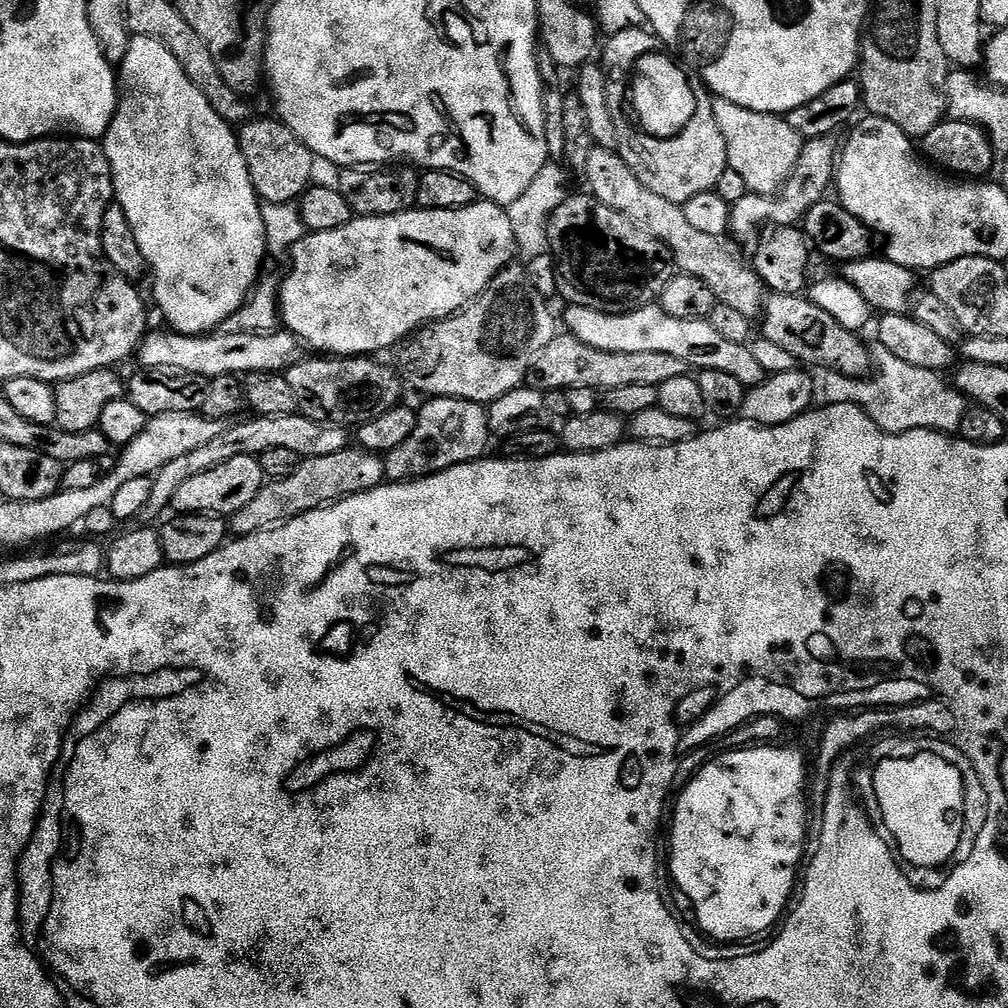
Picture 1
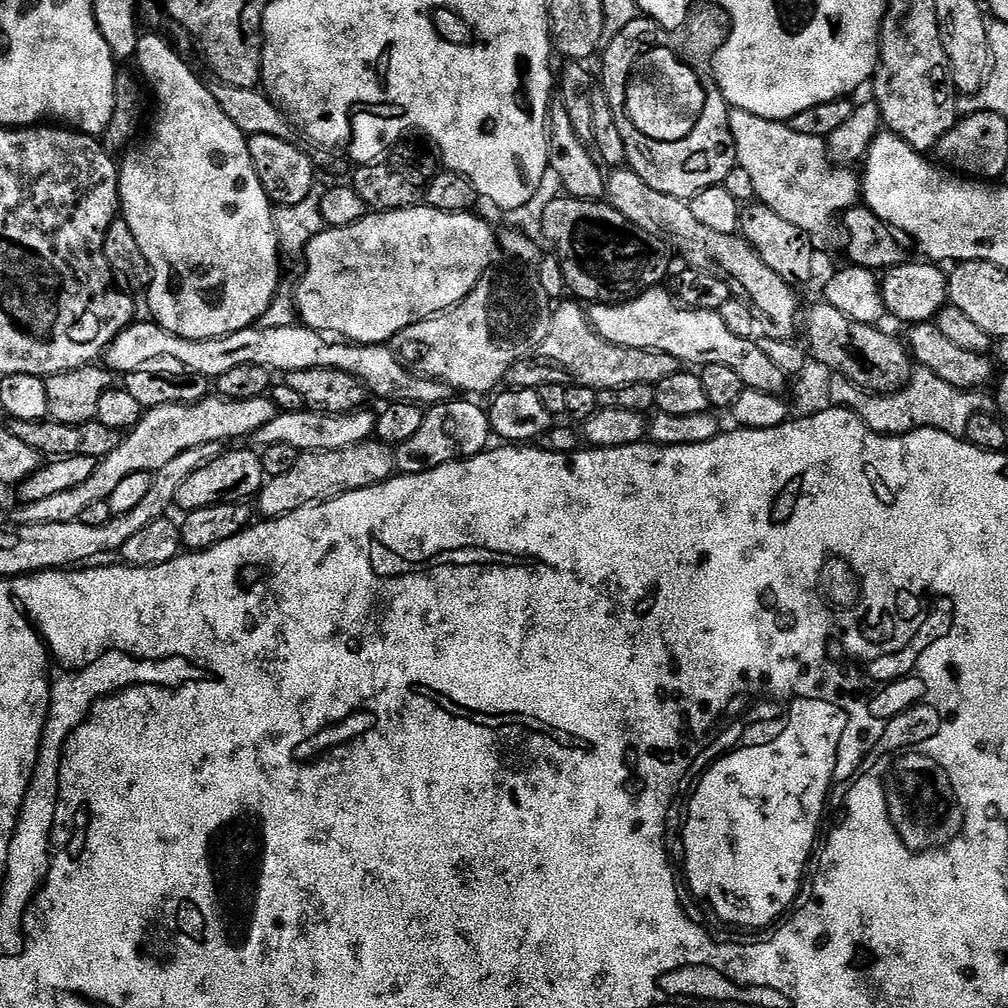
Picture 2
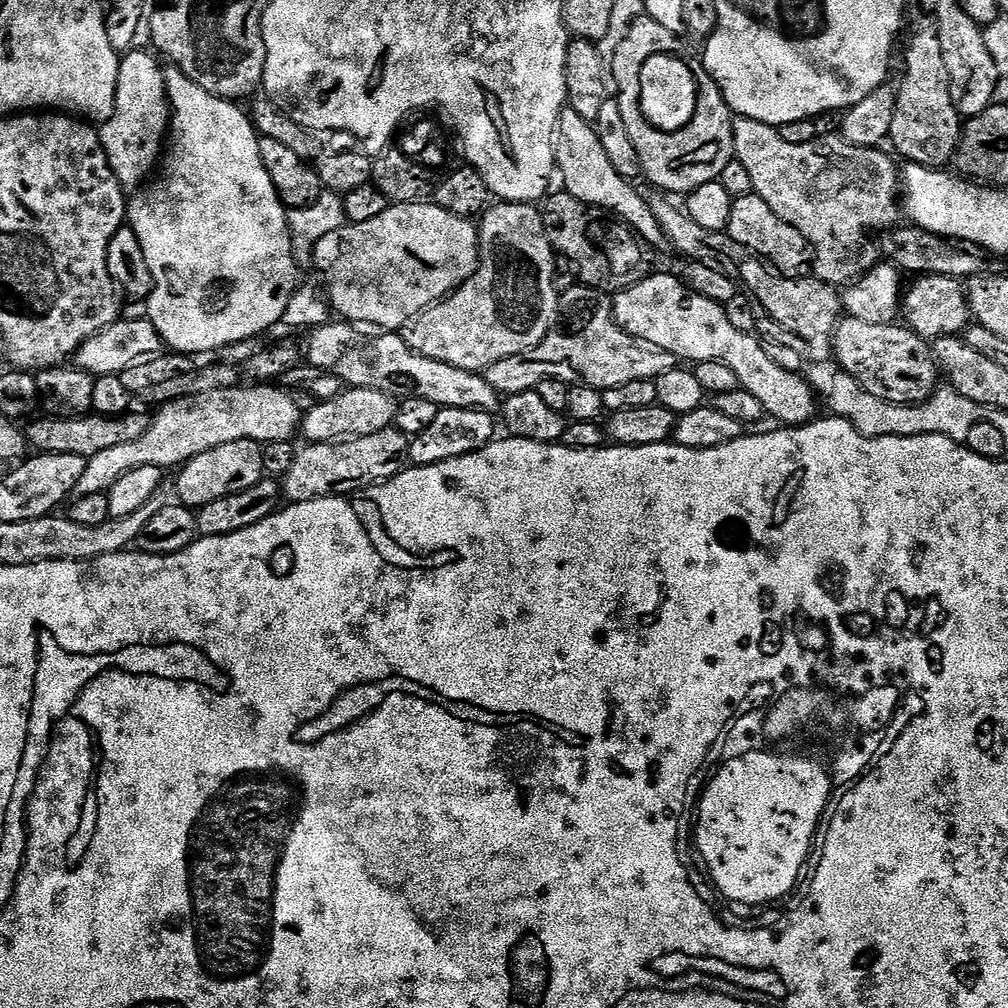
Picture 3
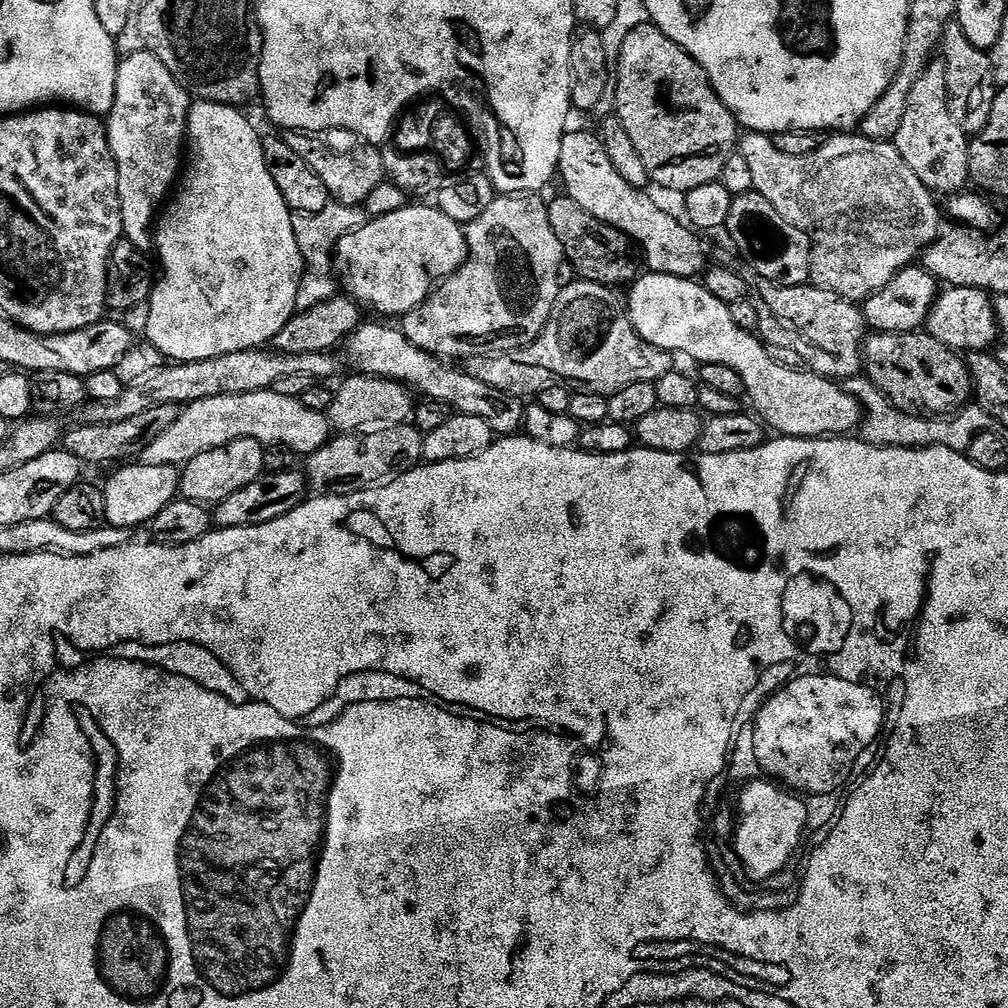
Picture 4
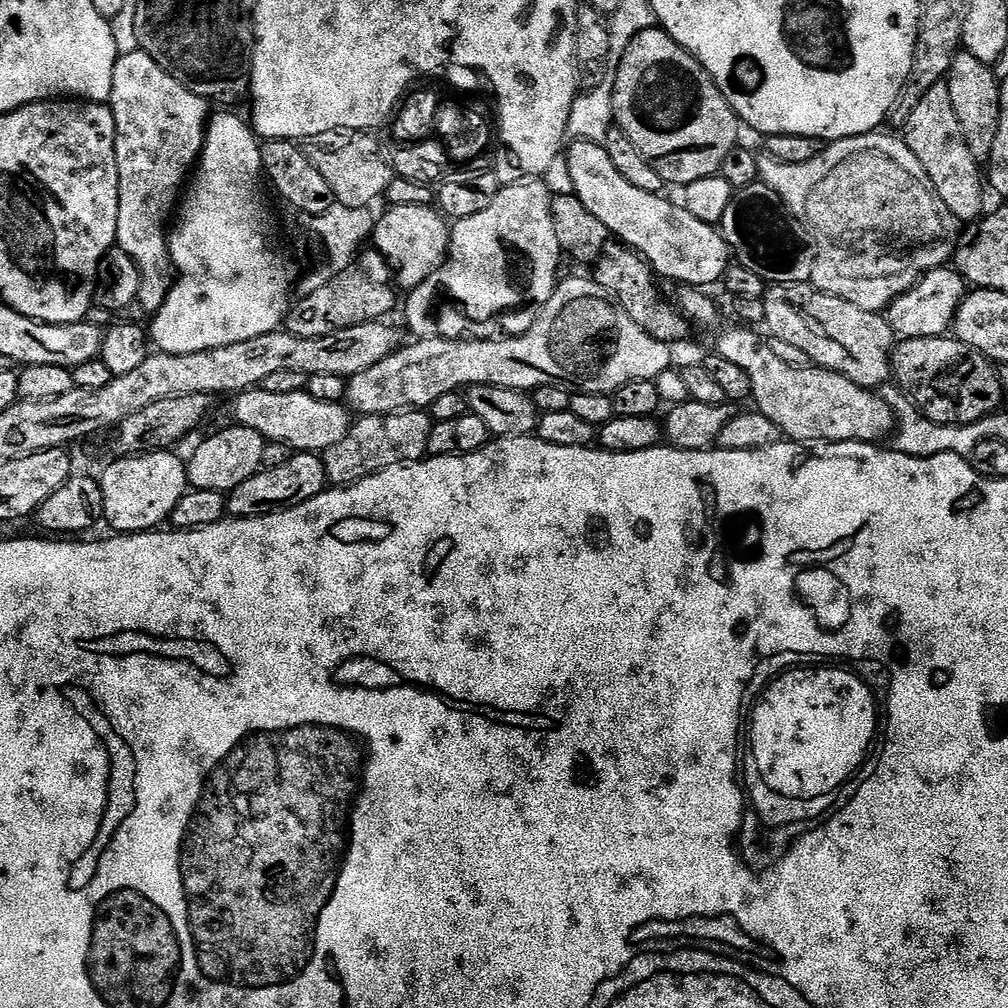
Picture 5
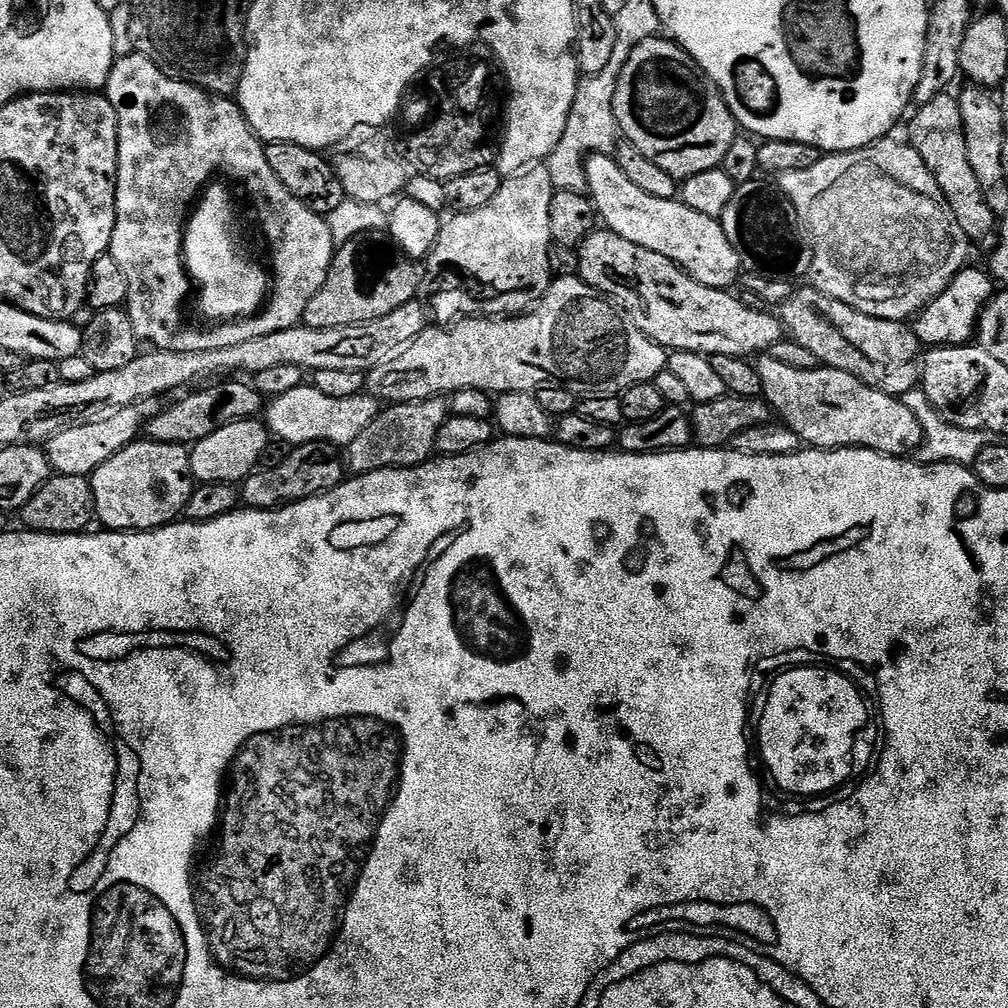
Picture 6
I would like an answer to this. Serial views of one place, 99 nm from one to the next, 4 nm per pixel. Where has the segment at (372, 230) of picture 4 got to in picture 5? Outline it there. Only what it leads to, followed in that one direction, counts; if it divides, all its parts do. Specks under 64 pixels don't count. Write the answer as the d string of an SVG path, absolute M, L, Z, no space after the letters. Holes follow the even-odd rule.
M391 206L387 211L384 217L381 215L377 219L374 248L387 261L395 283L401 289L411 290L445 263L450 243L450 224L432 206Z

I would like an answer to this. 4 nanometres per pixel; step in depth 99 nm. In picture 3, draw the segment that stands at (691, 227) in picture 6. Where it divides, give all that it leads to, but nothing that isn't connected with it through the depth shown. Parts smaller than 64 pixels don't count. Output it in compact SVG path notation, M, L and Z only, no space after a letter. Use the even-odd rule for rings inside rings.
M567 106L560 112L560 123L556 129L554 141L556 150L556 166L558 180L562 183L563 191L574 198L586 202L595 208L604 208L611 212L617 220L623 220L629 228L637 232L653 248L660 250L665 247L666 239L658 218L650 210L648 200L635 192L633 181L622 178L610 158L606 158L606 150L602 150L602 142L598 138L595 127L589 121L578 118L574 110Z

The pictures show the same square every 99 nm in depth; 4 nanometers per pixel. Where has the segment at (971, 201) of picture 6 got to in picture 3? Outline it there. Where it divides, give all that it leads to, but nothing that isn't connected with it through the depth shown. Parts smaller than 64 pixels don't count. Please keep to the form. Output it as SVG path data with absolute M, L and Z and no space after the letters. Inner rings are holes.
M935 31L916 32L909 38L908 45L904 48L904 77L896 88L894 122L890 122L890 144L896 147L895 155L905 156L903 159L907 163L944 170L953 163L956 149L960 147L961 135L962 117L957 114L954 102L950 98L950 74L946 74L942 46L938 42Z

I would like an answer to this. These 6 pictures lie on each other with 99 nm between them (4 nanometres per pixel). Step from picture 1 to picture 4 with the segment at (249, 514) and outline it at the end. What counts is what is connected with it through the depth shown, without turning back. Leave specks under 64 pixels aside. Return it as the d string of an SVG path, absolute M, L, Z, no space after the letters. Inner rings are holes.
M415 423L389 424L367 432L336 434L317 452L306 457L303 465L308 487L316 496L331 496L334 490L359 490L387 482L401 472L409 472L422 460L424 433L418 431Z

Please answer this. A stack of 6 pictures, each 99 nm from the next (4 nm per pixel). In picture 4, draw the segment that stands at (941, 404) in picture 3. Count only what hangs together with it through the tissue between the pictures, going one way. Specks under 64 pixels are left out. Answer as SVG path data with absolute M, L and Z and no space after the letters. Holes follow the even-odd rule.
M864 374L843 381L842 387L860 403L864 415L858 429L859 439L879 448L949 448L955 452L967 453L970 442L974 442L977 434L989 431L990 428L990 417L979 406L961 408L947 418L918 416L898 410Z

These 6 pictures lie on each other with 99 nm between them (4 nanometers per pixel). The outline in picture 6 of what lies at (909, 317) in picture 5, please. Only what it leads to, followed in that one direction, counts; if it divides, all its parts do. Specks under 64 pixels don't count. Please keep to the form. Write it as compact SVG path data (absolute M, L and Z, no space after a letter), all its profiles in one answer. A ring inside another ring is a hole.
M965 266L942 294L938 294L914 320L914 331L924 346L959 346L973 339L980 314L994 295L994 281L987 271Z

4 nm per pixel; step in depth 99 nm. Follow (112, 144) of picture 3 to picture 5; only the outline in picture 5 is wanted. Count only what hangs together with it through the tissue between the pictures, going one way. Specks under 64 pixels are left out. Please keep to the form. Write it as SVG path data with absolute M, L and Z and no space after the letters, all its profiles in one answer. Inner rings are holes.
M133 50L125 56L123 53L114 66L110 107L116 123L116 165L120 183L116 244L132 259L132 264L140 275L140 284L138 280L134 296L137 301L140 299L141 310L148 312L147 314L155 314L163 306L168 289L174 283L174 269L172 256L168 253L166 229L181 199L186 177L193 165L199 161L200 151L204 149L204 133L210 119L210 111L208 112L210 104L198 94L186 90L186 86L175 80L166 70L162 70L162 66L158 66L158 62L150 58L150 54Z

